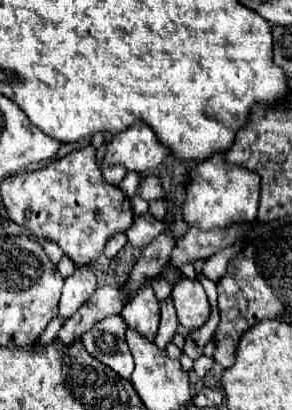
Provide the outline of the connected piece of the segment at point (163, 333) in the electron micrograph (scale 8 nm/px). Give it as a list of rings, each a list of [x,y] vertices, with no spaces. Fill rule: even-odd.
[[[167,298],[167,302],[161,304],[161,322],[159,322],[159,330],[157,330],[157,336],[155,336],[155,344],[161,350],[165,350],[165,346],[173,340],[177,326],[179,326],[179,322],[177,322],[177,316],[175,316],[175,308],[171,304],[171,298]]]

